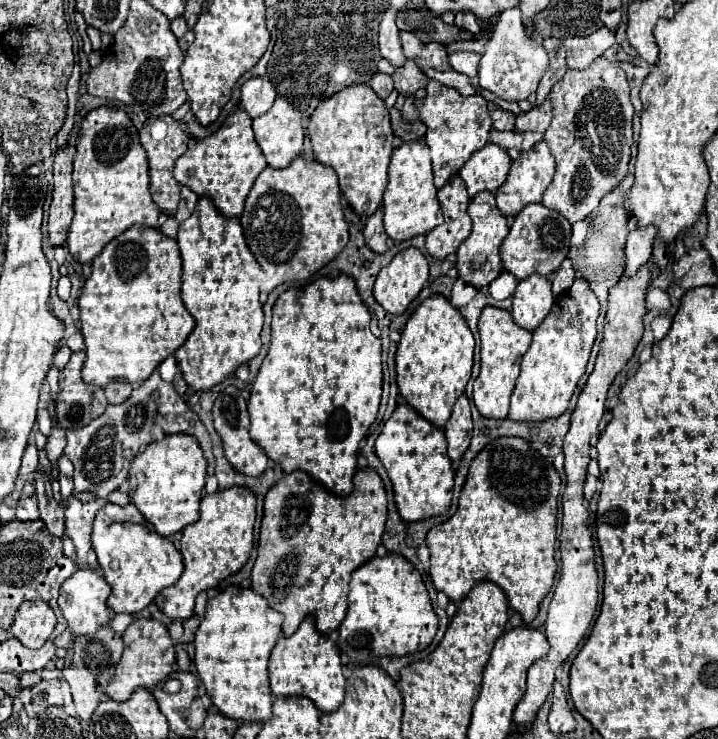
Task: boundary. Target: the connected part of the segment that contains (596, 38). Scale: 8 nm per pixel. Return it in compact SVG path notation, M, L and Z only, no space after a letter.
M600 27L588 37L568 37L564 39L564 47L568 51L566 61L568 67L574 69L586 69L596 57L604 55L608 47L614 43L614 33L606 27Z

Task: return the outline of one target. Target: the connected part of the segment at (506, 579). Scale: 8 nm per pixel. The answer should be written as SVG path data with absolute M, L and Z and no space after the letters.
M500 437L486 445L470 465L458 511L444 525L432 527L426 535L426 545L430 549L430 577L436 591L446 593L448 599L456 603L468 595L474 583L492 581L502 587L512 609L516 609L526 623L532 623L542 599L554 585L558 493L560 477L556 469L548 459L536 453L528 441L520 437Z

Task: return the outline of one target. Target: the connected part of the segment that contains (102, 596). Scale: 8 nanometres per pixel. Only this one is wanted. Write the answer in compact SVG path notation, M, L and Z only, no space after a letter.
M67 536L61 537L61 541L64 554L76 563L76 571L70 575L70 579L66 579L62 583L58 605L60 605L64 619L68 621L68 627L72 629L74 635L94 635L98 625L108 625L108 621L110 621L110 611L106 605L106 599L110 595L110 585L98 569L92 569L78 561L74 545Z

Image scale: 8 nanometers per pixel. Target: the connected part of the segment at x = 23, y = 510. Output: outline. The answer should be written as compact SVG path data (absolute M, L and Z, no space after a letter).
M22 497L16 507L16 519L34 521L38 517L40 517L40 513L38 513L38 505L36 505L36 497Z

